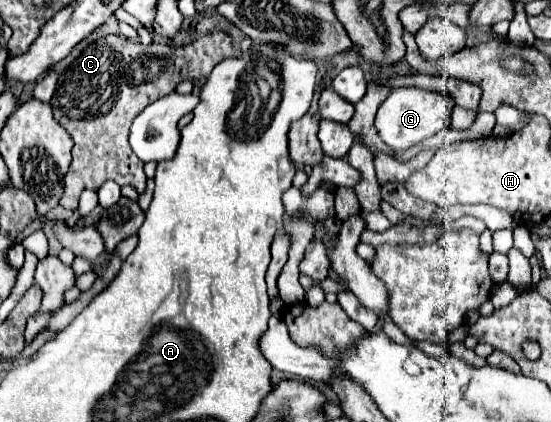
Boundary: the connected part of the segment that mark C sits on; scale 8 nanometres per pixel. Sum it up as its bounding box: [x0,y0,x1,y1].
[51,30,241,210]

